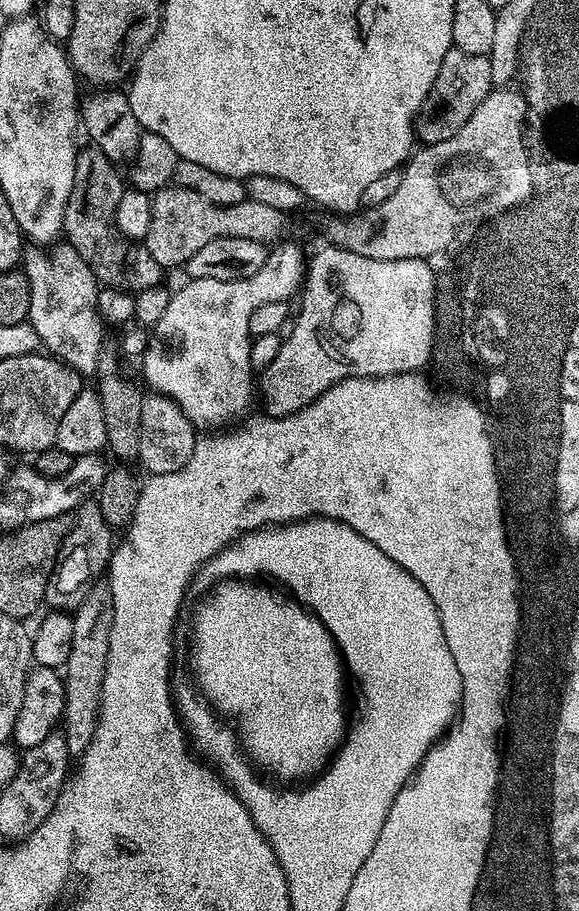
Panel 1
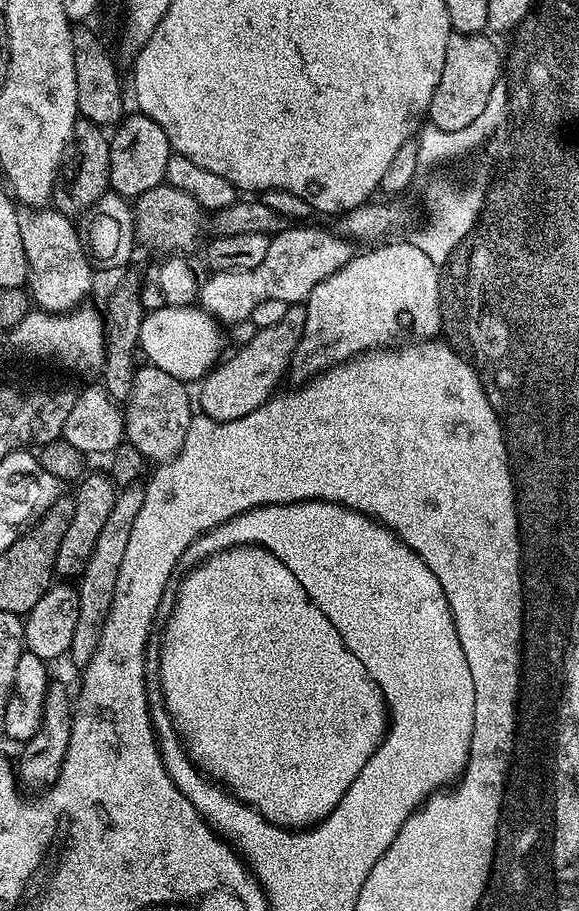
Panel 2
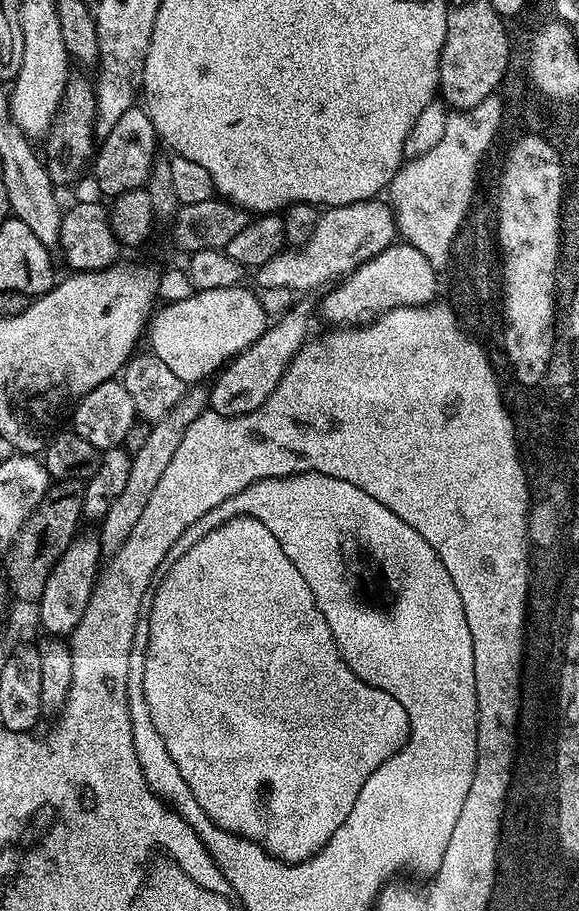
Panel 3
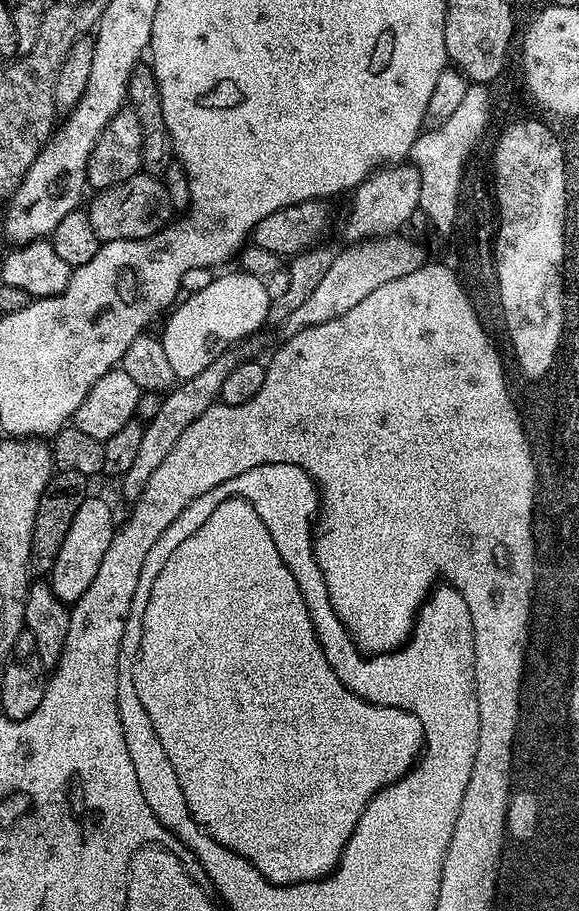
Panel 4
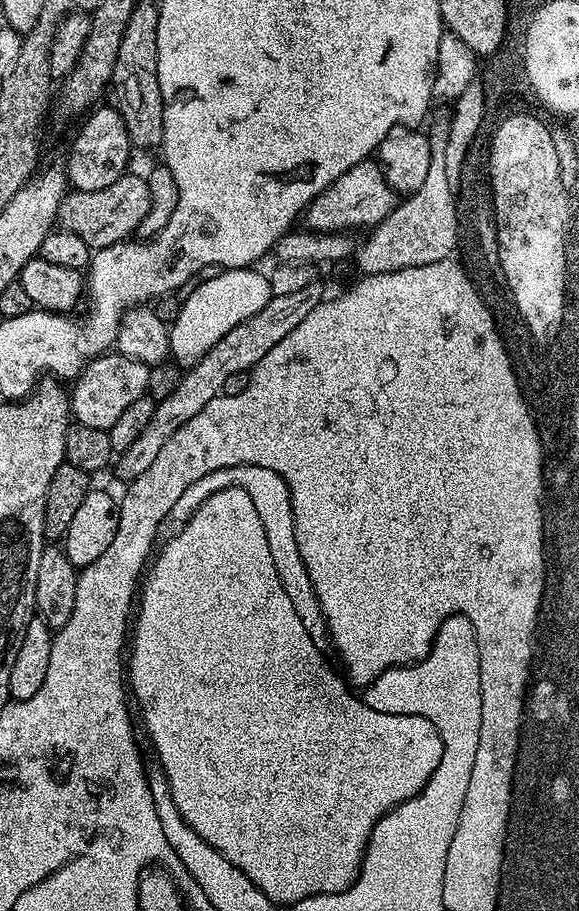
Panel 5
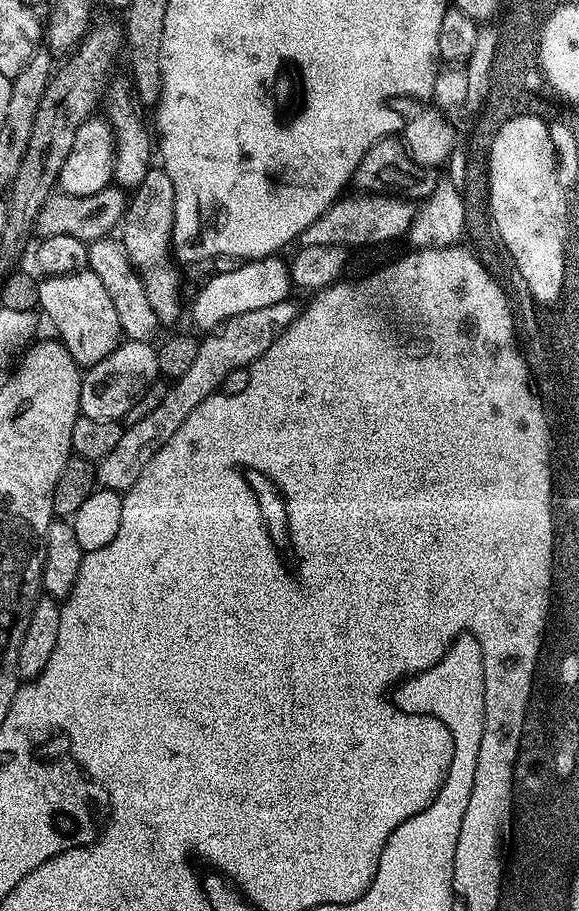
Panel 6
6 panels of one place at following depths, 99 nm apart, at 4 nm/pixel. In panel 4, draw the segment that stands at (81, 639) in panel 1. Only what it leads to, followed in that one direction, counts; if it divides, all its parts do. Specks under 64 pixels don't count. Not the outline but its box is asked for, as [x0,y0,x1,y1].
[119,336,265,502]

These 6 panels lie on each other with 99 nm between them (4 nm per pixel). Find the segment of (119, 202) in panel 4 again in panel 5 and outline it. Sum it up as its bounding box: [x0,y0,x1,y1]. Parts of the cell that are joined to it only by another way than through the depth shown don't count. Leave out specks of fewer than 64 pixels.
[57,172,150,250]

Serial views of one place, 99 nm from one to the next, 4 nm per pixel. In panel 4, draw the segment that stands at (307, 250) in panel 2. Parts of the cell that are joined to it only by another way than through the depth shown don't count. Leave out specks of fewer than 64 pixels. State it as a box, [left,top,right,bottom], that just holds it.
[344,162,419,241]

